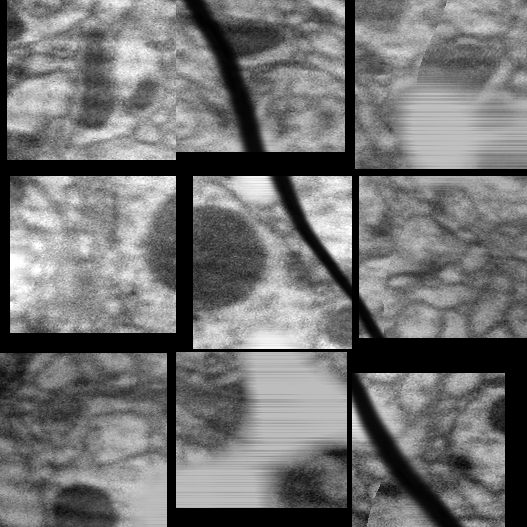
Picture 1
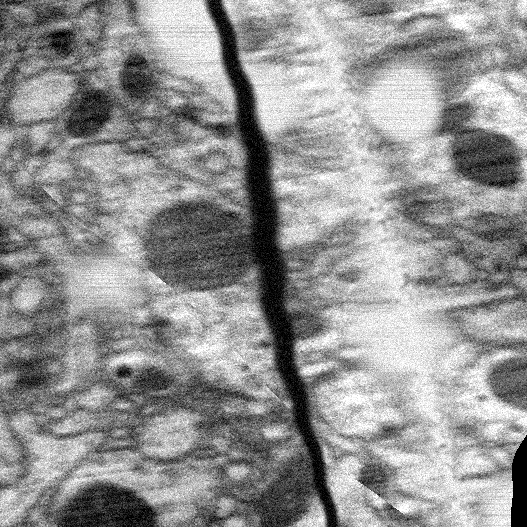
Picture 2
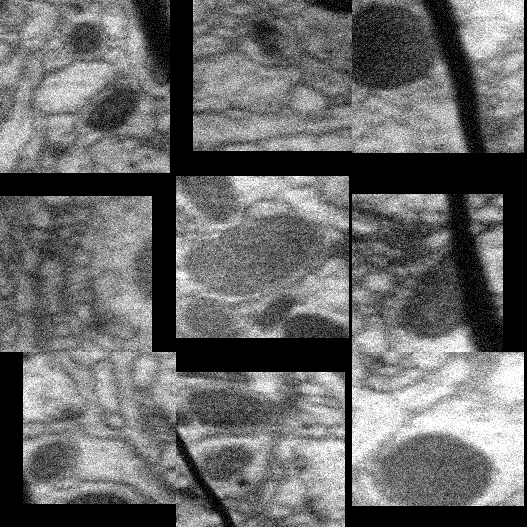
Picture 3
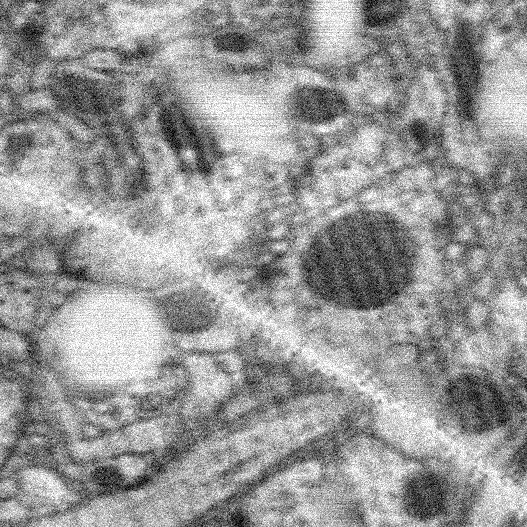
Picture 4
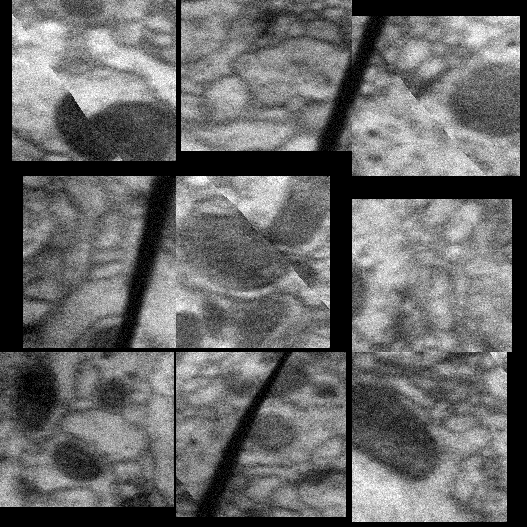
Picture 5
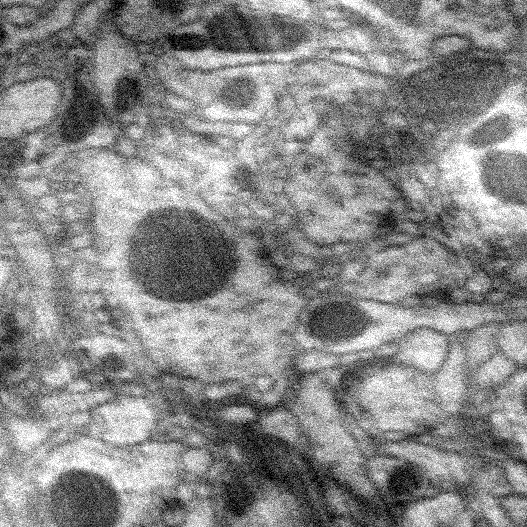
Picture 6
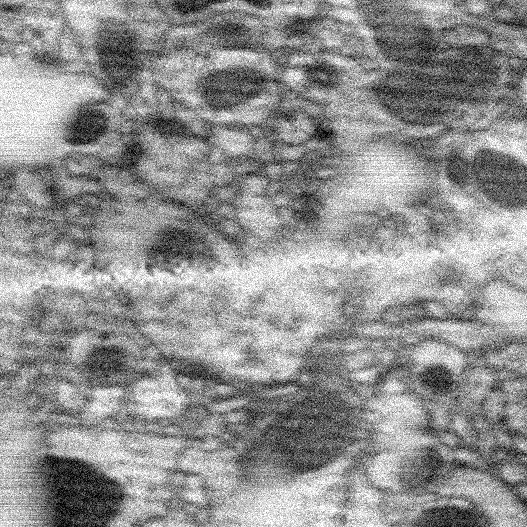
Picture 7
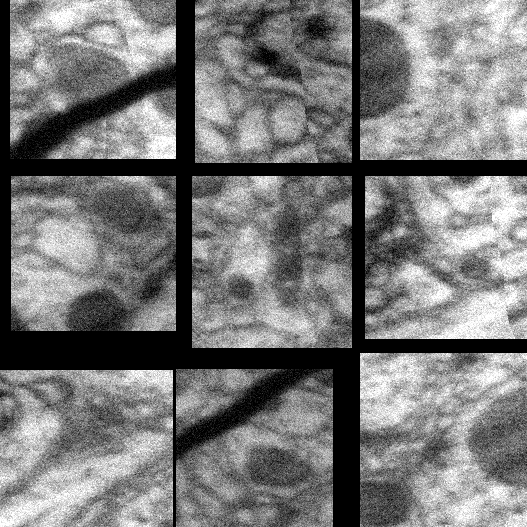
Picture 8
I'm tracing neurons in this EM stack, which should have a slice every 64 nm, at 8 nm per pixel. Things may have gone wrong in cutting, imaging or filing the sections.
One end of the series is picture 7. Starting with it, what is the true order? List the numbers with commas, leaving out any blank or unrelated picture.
7, 5, 3, 2, 6, 1, 8, 4

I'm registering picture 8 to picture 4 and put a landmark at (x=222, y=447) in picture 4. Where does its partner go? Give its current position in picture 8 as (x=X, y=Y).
(x=51, y=480)

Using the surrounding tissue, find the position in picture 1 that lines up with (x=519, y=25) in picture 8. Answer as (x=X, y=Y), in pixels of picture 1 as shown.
(x=35, y=195)

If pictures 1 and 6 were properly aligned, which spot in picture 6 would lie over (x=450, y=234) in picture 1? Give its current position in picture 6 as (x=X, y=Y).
(x=454, y=255)

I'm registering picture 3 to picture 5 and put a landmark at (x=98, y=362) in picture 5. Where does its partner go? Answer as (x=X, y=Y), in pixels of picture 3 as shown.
(x=101, y=9)

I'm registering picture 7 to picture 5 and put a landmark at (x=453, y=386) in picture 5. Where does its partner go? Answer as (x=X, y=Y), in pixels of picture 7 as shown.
(x=215, y=409)

